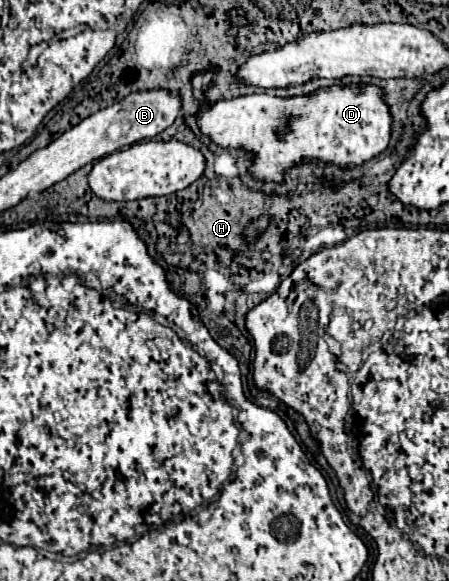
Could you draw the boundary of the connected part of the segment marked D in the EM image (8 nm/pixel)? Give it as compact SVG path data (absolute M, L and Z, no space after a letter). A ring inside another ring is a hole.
M346 86L346 88L326 88L318 90L312 96L300 96L300 98L276 98L268 94L252 94L242 96L234 100L216 102L212 108L198 112L198 126L202 134L208 134L216 144L224 148L236 148L244 146L256 154L256 160L252 162L252 174L262 180L274 180L282 182L282 172L290 168L292 164L298 164L302 158L324 162L334 162L336 166L358 166L374 156L378 156L382 150L386 150L390 140L390 126L392 116L388 112L388 106L382 100L382 90L376 86ZM286 118L290 120L290 132L282 138L276 134L276 130L284 124Z

